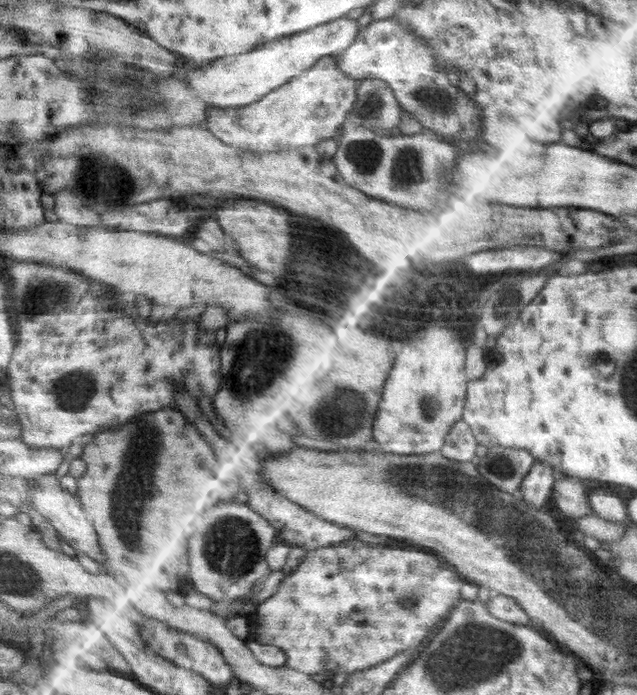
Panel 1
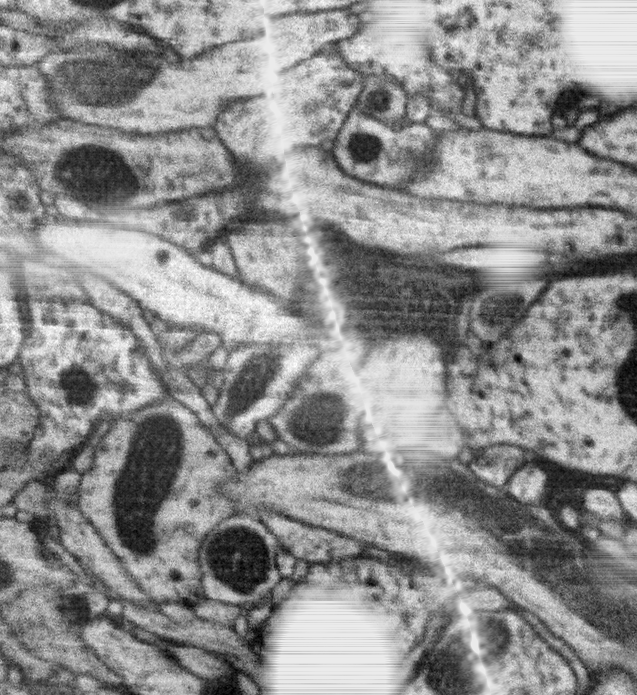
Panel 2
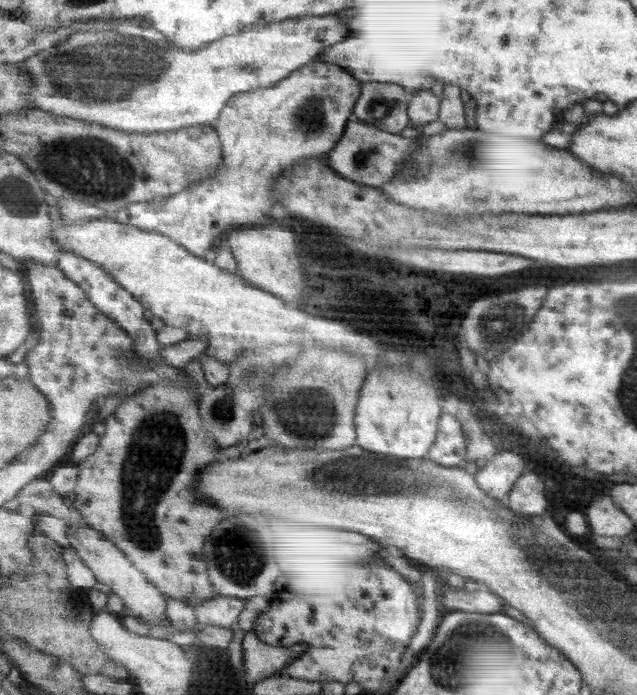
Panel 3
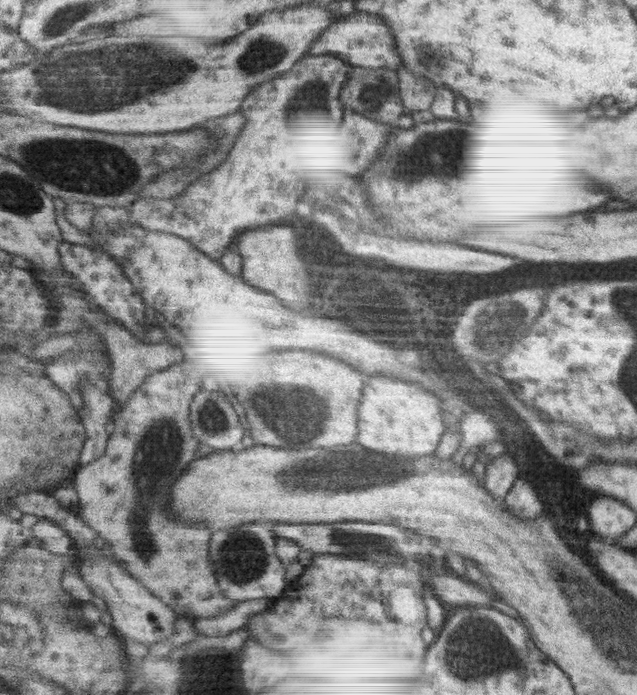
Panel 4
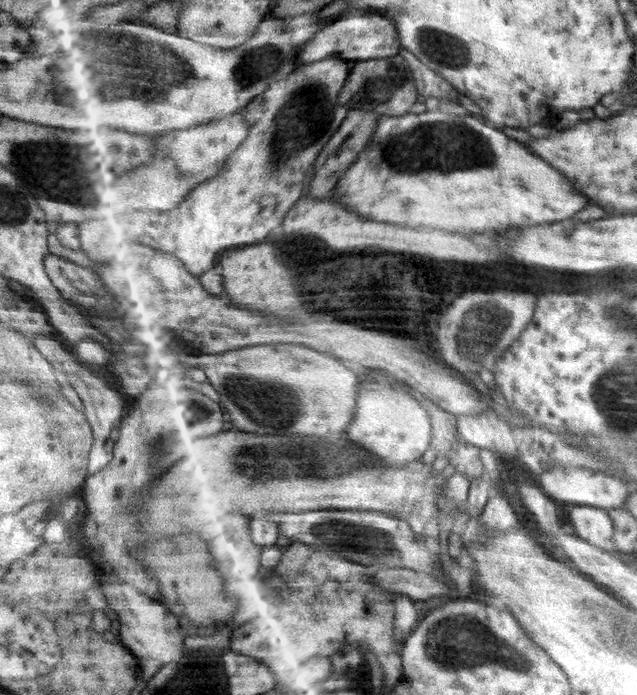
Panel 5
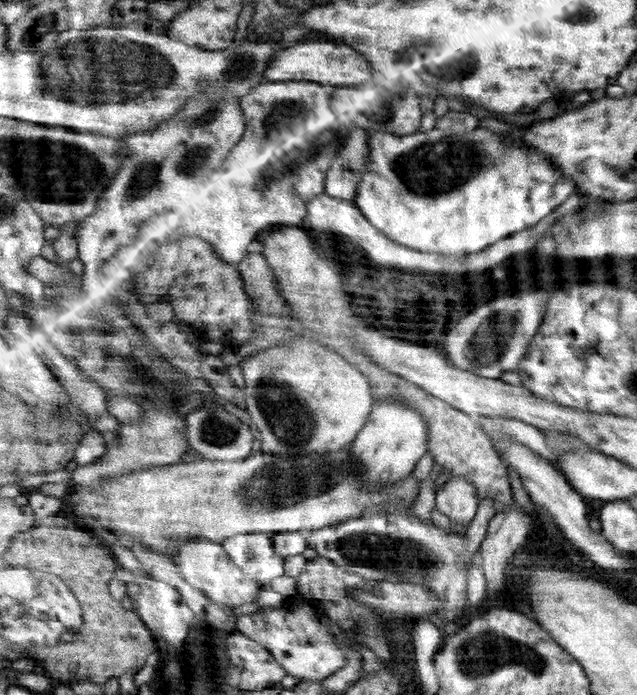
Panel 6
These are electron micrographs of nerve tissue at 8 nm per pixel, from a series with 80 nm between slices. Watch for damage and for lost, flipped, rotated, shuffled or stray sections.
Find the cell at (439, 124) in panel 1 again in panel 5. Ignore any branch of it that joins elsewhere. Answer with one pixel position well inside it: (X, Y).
(369, 36)

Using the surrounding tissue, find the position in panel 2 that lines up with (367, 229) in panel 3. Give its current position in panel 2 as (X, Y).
(365, 223)

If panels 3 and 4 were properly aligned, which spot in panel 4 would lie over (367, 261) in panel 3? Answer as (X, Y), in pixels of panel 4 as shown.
(362, 260)

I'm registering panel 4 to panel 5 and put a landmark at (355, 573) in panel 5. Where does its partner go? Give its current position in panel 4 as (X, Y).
(379, 578)

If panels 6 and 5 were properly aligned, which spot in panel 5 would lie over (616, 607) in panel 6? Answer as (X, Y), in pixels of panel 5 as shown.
(604, 614)

